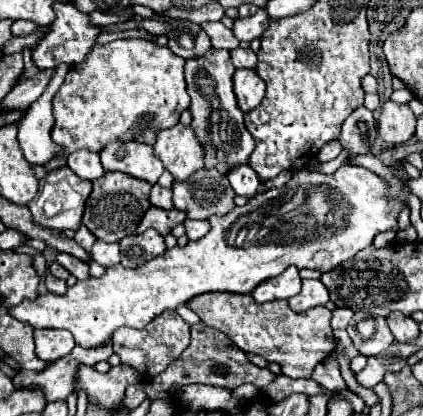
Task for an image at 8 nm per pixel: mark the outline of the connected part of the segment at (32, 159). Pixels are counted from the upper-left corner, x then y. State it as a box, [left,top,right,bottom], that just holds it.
[17,65,69,165]

